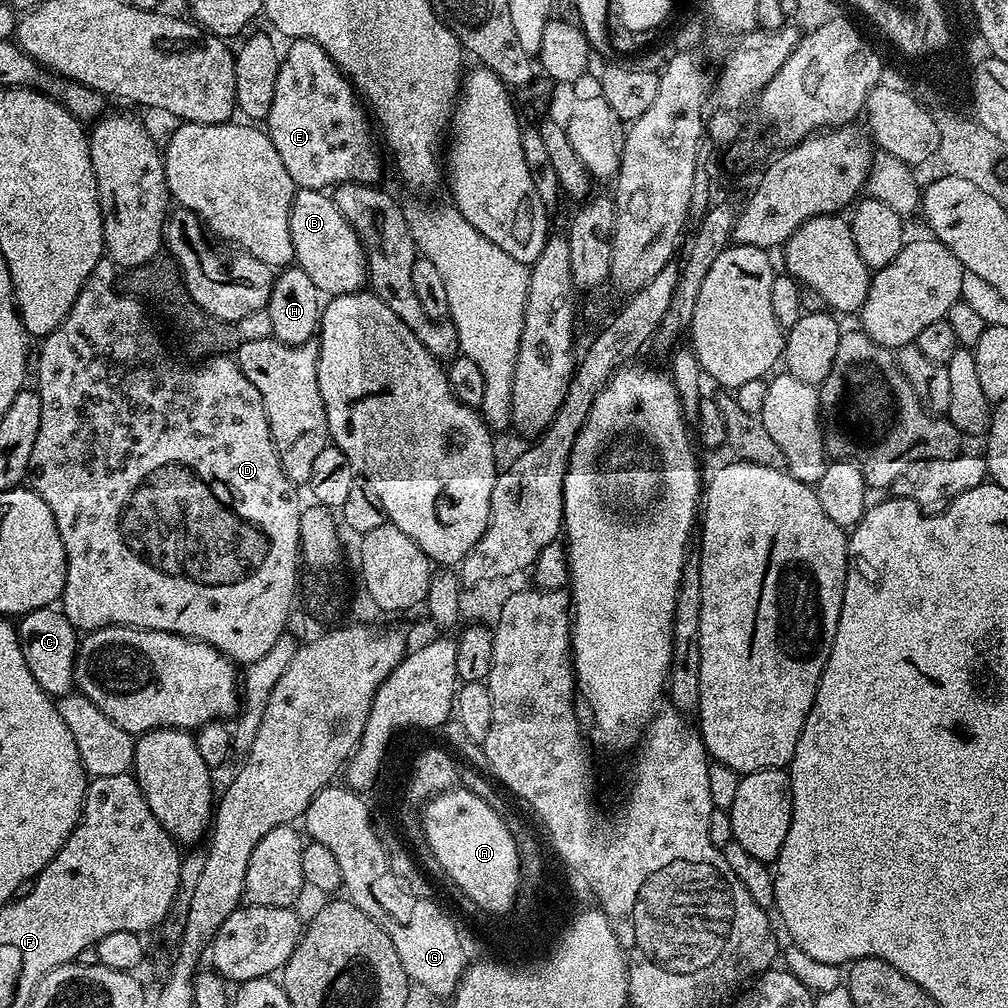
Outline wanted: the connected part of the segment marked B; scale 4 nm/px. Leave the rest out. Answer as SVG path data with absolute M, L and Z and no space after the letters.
M309 188L297 189L288 212L288 229L295 250L295 263L309 275L321 295L341 296L361 291L367 285L367 252L352 224L338 210L332 198Z

